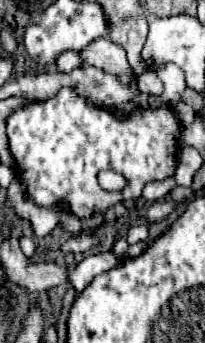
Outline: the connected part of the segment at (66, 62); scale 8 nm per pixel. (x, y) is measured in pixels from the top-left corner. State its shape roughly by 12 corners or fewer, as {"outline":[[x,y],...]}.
{"outline":[[62,52],[56,66],[62,72],[70,72],[80,66],[78,52]]}

